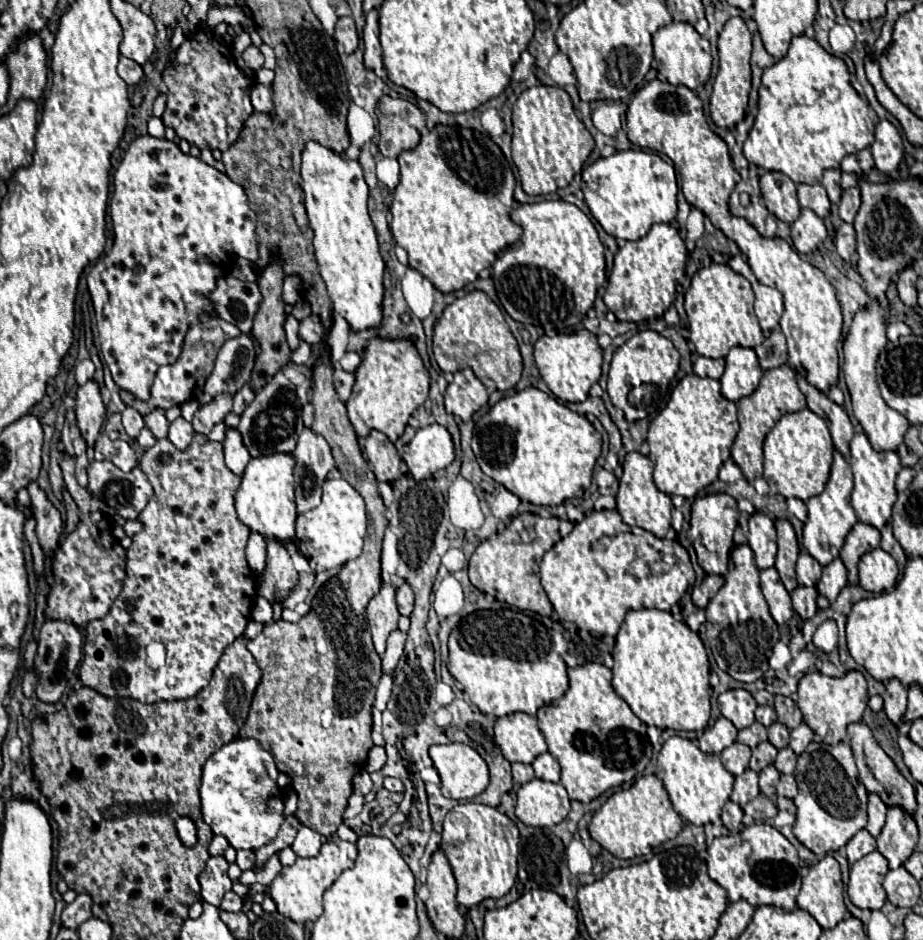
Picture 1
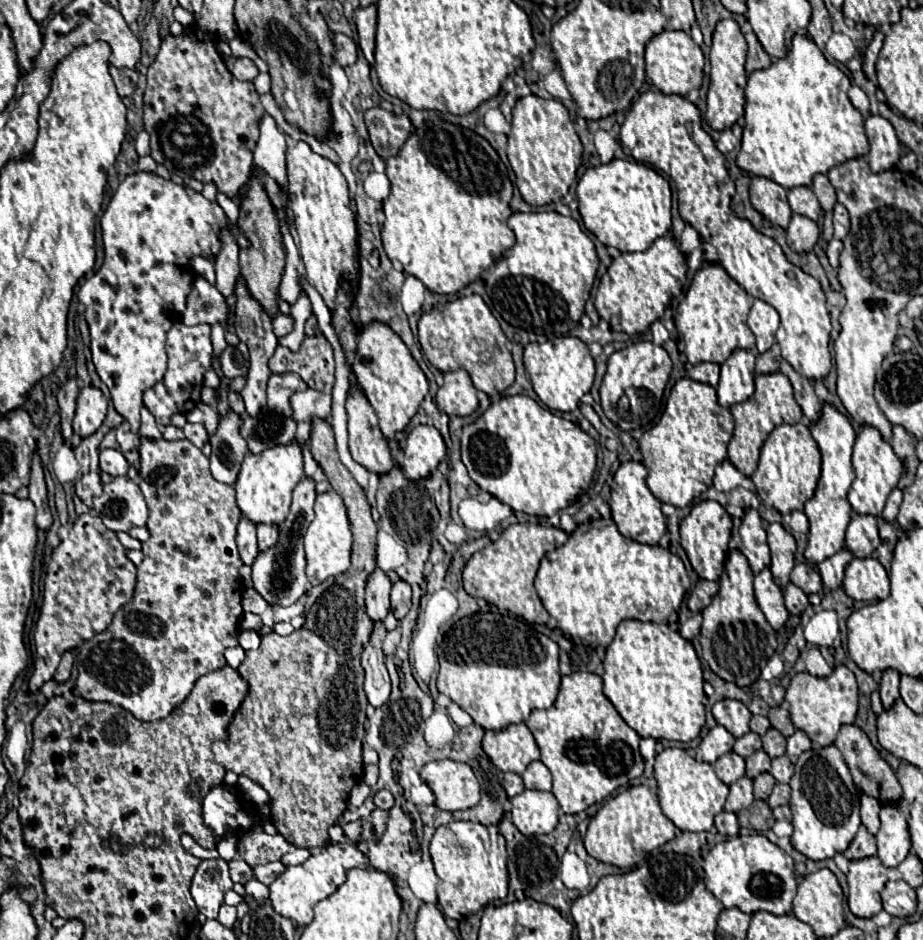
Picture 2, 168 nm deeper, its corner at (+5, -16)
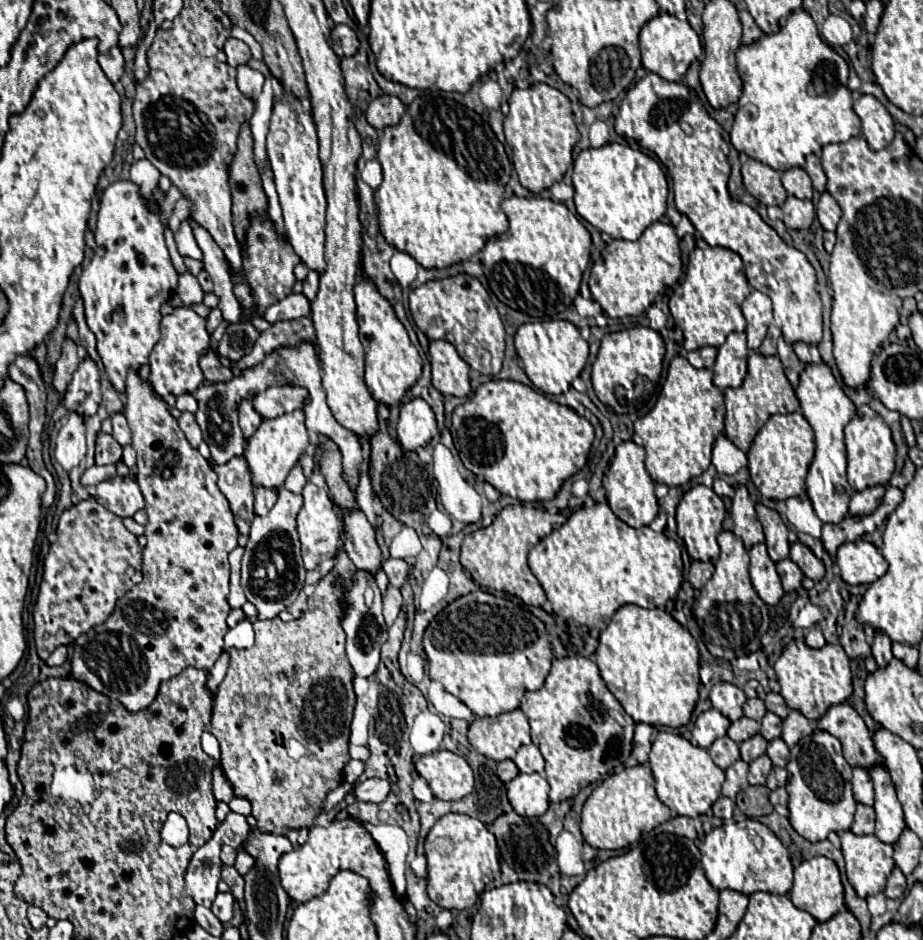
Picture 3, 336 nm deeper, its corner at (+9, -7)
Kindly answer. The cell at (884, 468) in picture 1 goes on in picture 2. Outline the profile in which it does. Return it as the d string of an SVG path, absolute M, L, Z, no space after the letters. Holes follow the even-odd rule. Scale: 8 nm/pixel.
M865 426L863 432L857 436L855 446L853 446L853 468L855 468L855 480L853 480L849 494L847 494L853 514L861 514L861 516L869 514L869 516L881 518L887 496L897 486L903 466L901 466L899 458L895 456L893 448L881 438L881 434L875 428Z

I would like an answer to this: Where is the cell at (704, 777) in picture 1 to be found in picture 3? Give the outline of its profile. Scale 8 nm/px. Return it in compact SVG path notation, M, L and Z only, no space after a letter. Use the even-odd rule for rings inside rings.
M659 731L649 753L649 765L655 777L657 797L677 815L699 817L707 813L721 795L725 771L713 763L713 759L703 747L691 745L681 735Z

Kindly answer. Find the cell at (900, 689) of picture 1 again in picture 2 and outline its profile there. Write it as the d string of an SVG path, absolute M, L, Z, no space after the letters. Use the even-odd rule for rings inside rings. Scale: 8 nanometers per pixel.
M887 670L883 672L881 676L881 702L883 702L883 708L891 708L891 704L895 704L895 700L899 700L899 674L895 670Z

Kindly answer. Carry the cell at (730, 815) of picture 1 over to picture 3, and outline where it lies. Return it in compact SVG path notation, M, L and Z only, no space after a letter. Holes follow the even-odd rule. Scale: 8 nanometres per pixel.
M720 797L712 806L713 814L721 819L729 819L733 816L735 802L728 797Z

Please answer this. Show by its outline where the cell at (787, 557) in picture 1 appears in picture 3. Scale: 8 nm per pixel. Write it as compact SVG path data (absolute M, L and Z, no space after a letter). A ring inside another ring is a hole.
M761 503L755 505L757 517L763 525L763 533L765 533L765 543L769 549L769 557L773 561L781 561L785 557L789 557L789 539L787 539L787 525L783 523L781 515Z

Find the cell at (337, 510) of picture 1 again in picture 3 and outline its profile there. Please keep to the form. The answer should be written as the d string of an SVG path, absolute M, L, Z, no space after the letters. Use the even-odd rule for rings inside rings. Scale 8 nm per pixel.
M307 483L303 487L303 507L297 515L297 535L301 541L301 553L305 561L305 569L315 569L321 561L335 555L339 549L339 535L341 535L341 521L333 511L331 497L327 491L315 487L313 483Z

